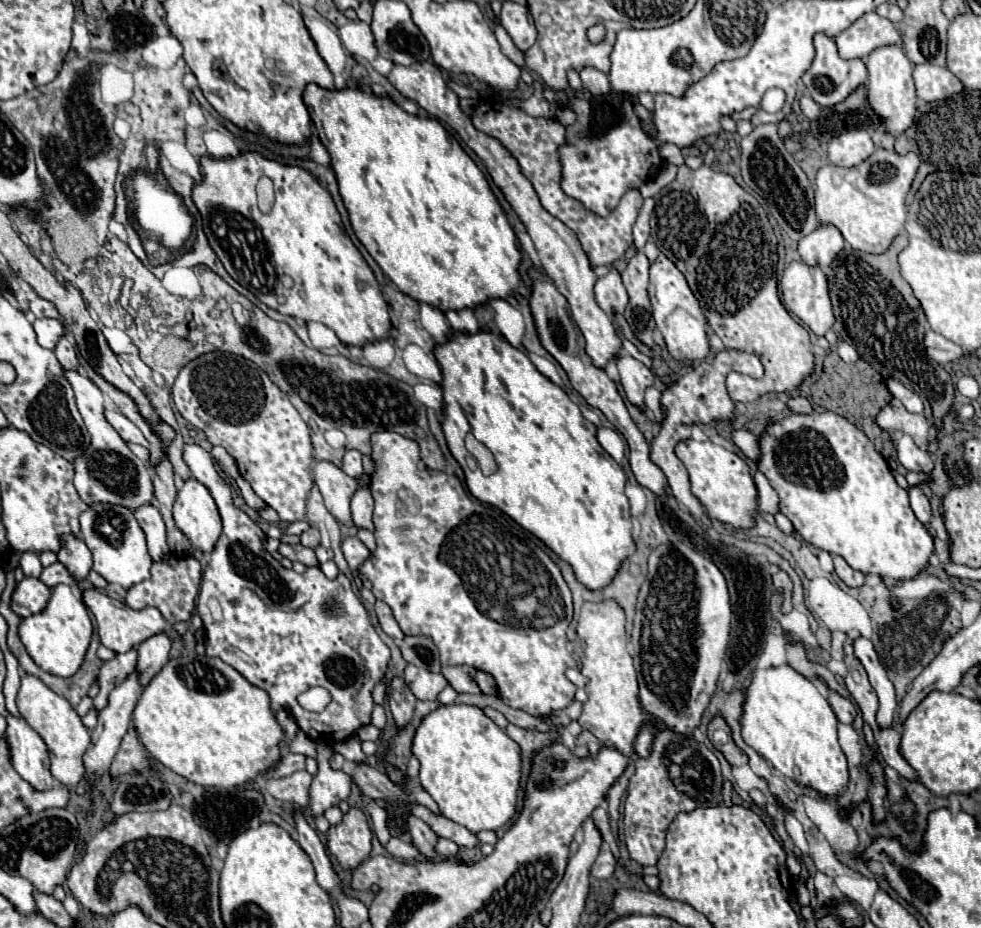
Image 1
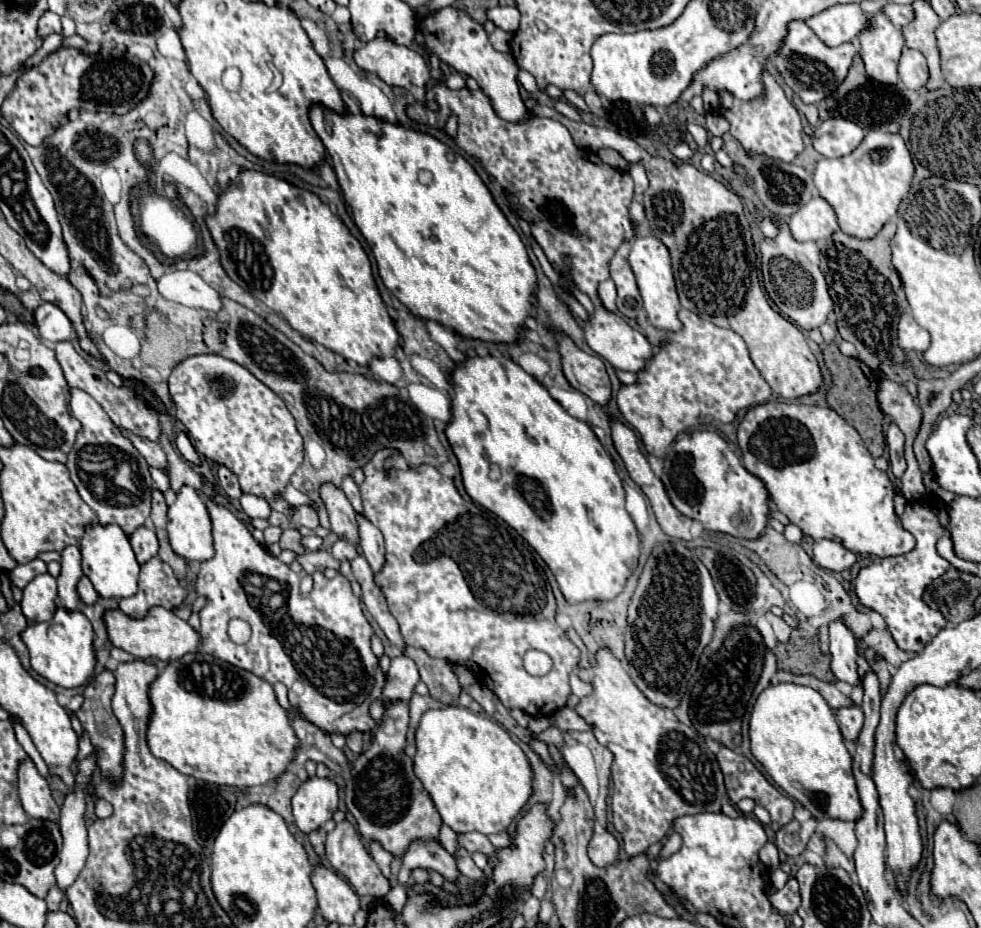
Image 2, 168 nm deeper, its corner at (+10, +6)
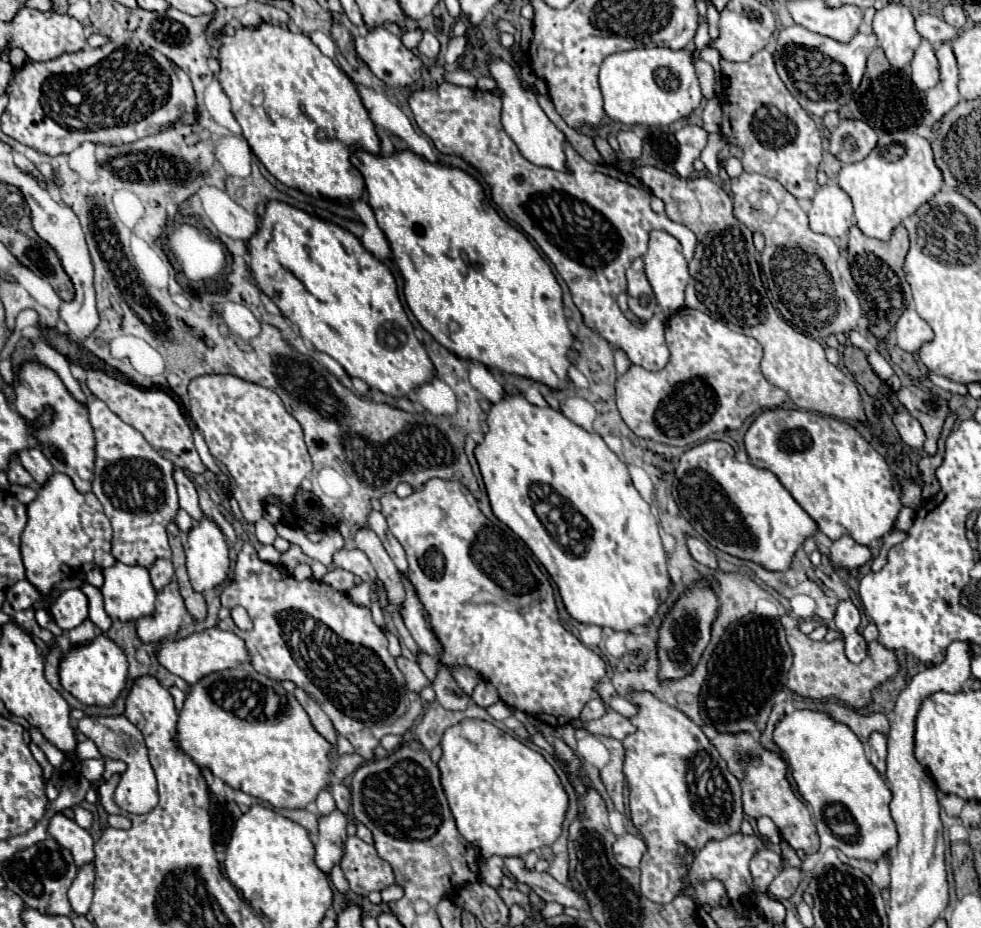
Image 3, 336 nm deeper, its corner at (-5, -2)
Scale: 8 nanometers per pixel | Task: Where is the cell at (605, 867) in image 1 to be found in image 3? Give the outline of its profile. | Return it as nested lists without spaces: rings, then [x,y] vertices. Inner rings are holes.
[[[624,834],[624,836],[616,838],[612,850],[614,850],[614,858],[616,858],[616,862],[620,866],[636,868],[636,866],[640,866],[640,860],[642,860],[642,854],[646,850],[646,844],[638,836]]]

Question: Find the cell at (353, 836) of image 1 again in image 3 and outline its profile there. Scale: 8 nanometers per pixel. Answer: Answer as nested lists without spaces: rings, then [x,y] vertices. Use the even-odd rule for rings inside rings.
[[[350,836],[346,840],[340,866],[350,888],[358,896],[368,896],[370,892],[380,892],[394,884],[394,872],[388,862],[378,856],[374,846],[366,844],[358,836]]]

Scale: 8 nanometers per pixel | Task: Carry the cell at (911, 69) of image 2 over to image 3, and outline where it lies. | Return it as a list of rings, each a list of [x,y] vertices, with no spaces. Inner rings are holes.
[[[922,40],[922,44],[916,48],[910,64],[910,78],[918,90],[930,90],[938,84],[938,60],[928,40]]]

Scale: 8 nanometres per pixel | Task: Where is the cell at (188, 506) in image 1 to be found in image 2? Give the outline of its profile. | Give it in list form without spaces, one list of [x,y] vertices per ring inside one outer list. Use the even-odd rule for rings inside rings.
[[[183,486],[175,504],[169,506],[167,532],[173,552],[187,562],[205,562],[215,554],[207,506],[189,486]]]

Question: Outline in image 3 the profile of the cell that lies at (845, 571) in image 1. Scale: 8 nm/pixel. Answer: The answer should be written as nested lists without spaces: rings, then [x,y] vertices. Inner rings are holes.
[[[842,536],[830,546],[830,562],[832,568],[838,570],[856,570],[872,560],[870,548],[856,544],[850,536]]]

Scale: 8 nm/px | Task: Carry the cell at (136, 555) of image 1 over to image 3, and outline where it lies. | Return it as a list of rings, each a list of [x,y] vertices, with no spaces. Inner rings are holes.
[[[116,562],[114,566],[104,568],[102,574],[102,596],[110,618],[138,620],[140,616],[154,612],[156,590],[144,566],[128,566]]]

